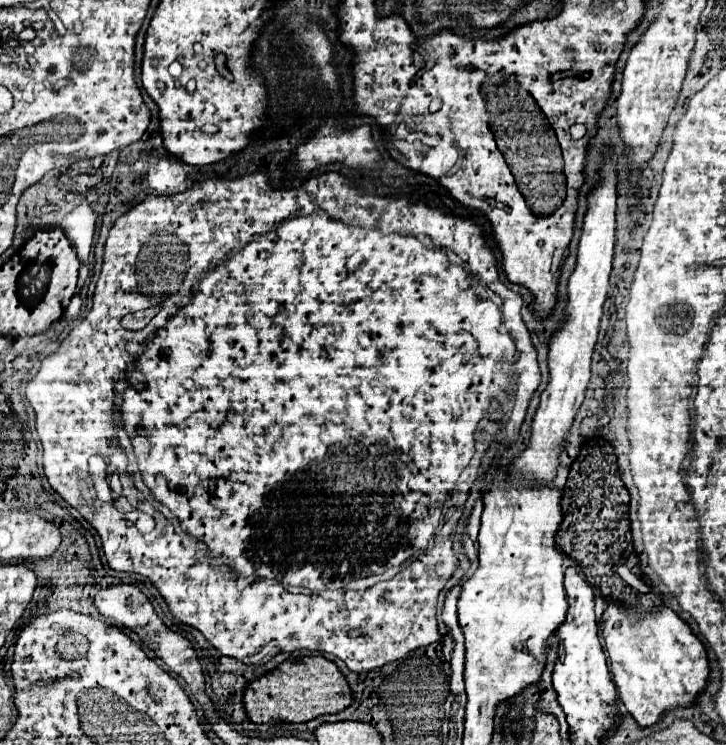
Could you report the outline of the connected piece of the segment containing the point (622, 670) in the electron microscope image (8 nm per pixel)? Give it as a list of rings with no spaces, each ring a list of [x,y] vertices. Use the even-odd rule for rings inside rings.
[[[608,601],[602,615],[602,635],[610,653],[620,701],[640,727],[656,725],[670,709],[690,707],[706,689],[708,655],[690,627],[668,607],[654,613],[632,613],[620,601]]]

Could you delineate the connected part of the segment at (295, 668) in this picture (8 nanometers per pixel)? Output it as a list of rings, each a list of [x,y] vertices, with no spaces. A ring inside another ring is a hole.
[[[316,655],[282,663],[272,673],[252,681],[244,693],[244,707],[252,723],[306,723],[326,713],[340,713],[352,703],[352,689],[338,667]]]

